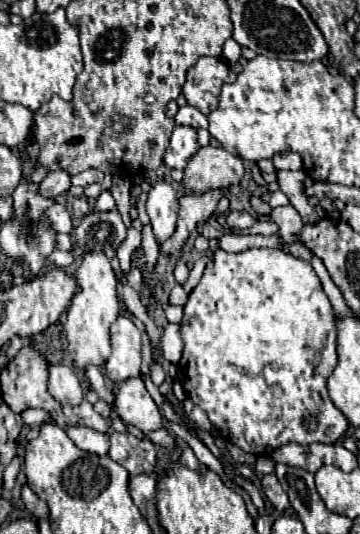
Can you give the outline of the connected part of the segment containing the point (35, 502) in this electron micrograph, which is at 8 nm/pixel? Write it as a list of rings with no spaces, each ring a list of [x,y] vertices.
[[[25,484],[23,486],[23,490],[21,490],[21,500],[23,500],[23,504],[27,506],[27,510],[29,512],[33,512],[33,516],[37,516],[37,518],[47,518],[47,508],[45,508],[45,502]]]

